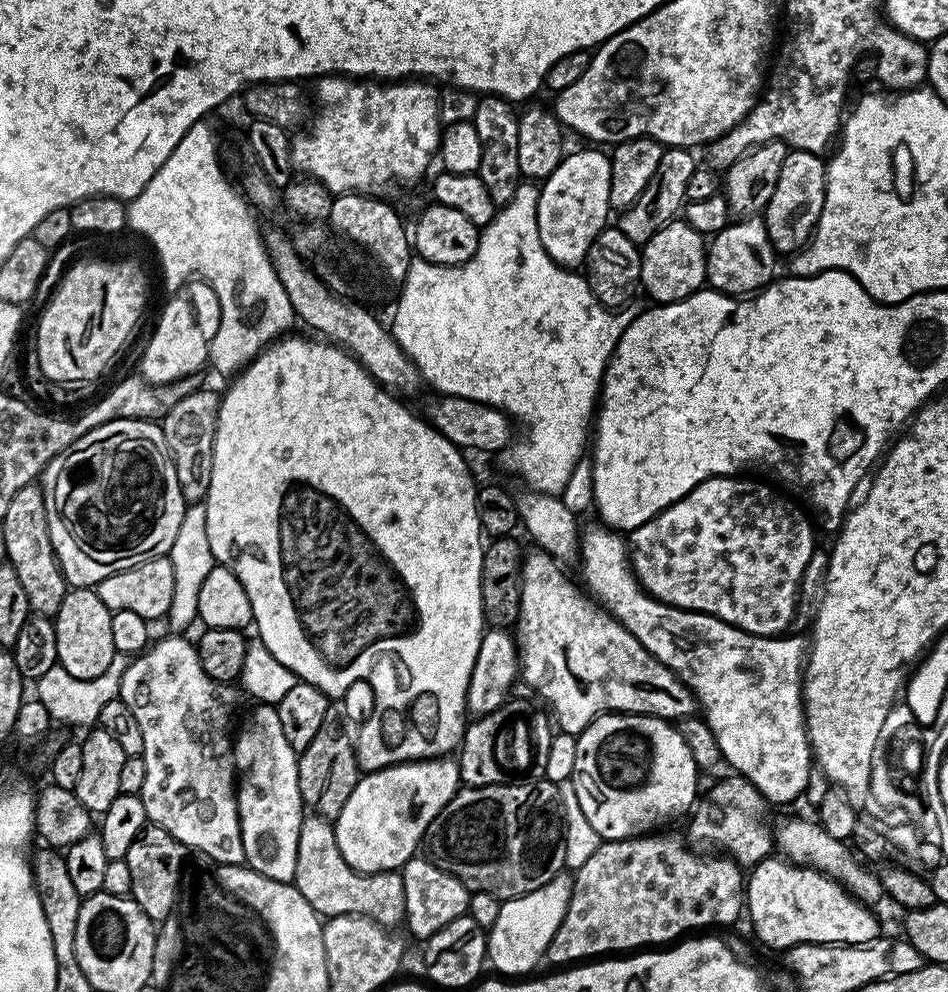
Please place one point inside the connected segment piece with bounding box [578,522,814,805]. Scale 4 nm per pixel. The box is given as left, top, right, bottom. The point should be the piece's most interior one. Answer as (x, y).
(751, 688)

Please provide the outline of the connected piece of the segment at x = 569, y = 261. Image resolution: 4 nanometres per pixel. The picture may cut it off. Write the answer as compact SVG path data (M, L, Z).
M584 146L577 152L569 151L553 172L539 185L538 238L546 246L546 254L563 268L573 270L583 265L594 238L609 223L610 174L612 158L596 146Z

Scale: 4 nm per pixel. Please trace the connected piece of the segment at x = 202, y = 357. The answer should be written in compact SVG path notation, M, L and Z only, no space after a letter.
M172 300L161 310L160 321L140 356L139 375L152 386L193 377L198 368L208 364L208 342L191 306L184 300Z

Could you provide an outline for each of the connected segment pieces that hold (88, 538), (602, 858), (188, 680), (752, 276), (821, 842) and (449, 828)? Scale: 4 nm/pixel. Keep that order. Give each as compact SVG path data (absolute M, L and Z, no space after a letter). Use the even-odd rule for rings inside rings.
M111 420L90 430L78 444L44 467L38 477L38 487L44 494L50 542L64 581L73 588L95 588L102 578L110 578L118 570L169 555L182 526L186 492L179 486L175 462L159 423Z
M641 834L638 836L629 836L627 840L603 841L598 846L598 850L594 850L593 856L580 868L575 869L574 875L572 876L570 904L566 910L566 916L562 922L562 926L558 926L558 930L548 947L547 963L556 964L552 966L572 966L577 962L587 961L589 958L604 958L609 954L624 954L629 950L644 950L649 946L664 946L669 942L679 941L685 934L692 934L697 930L711 929L708 928L711 924L731 926L734 923L735 919L738 918L739 912L746 904L745 869L741 868L730 856L723 854L701 854L699 851L689 847L681 837L680 841L676 836L656 835L660 834Z
M169 634L165 640L160 640L156 645L144 648L129 662L129 668L122 674L120 693L118 699L130 706L134 718L138 718L138 726L142 729L142 742L144 743L144 761L146 762L146 782L142 782L139 798L144 804L144 809L151 823L157 824L166 830L174 839L183 844L185 849L201 852L201 857L207 858L213 864L242 864L245 863L244 847L242 846L242 830L238 818L238 802L236 789L238 787L238 773L236 771L236 758L234 755L234 724L232 728L232 715L236 712L236 703L239 702L241 693L231 684L214 682L206 670L202 670L202 662L198 658L198 650L193 641L183 640L180 634Z
M759 215L746 216L730 222L722 231L711 237L706 251L708 254L706 284L716 292L725 292L728 296L744 298L765 288L777 275L778 253L772 247L764 221Z
M815 819L786 821L780 829L778 827L775 829L774 844L778 852L780 848L781 857L787 858L793 864L805 868L817 868L820 872L825 872L837 884L843 884L862 904L876 906L884 896L879 875L875 871L867 872L863 868L865 865L850 851L849 845L845 841L830 838L830 834L826 834L826 830Z
M547 778L535 782L513 782L495 784L481 788L461 787L459 792L446 802L446 806L430 822L428 832L422 841L427 859L433 860L442 870L454 874L458 882L467 886L469 893L494 894L502 902L513 900L565 871L564 818L560 807L560 789Z

